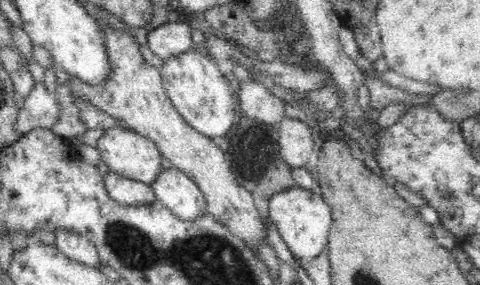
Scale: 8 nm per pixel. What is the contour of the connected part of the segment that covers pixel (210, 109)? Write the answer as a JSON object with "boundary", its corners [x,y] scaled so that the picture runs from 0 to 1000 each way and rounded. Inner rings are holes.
{"boundary":[[[392,175],[342,214],[333,253],[342,316],[375,407],[408,463],[456,498],[488,442],[492,365],[481,291],[458,256],[450,225],[415,179]]]}

